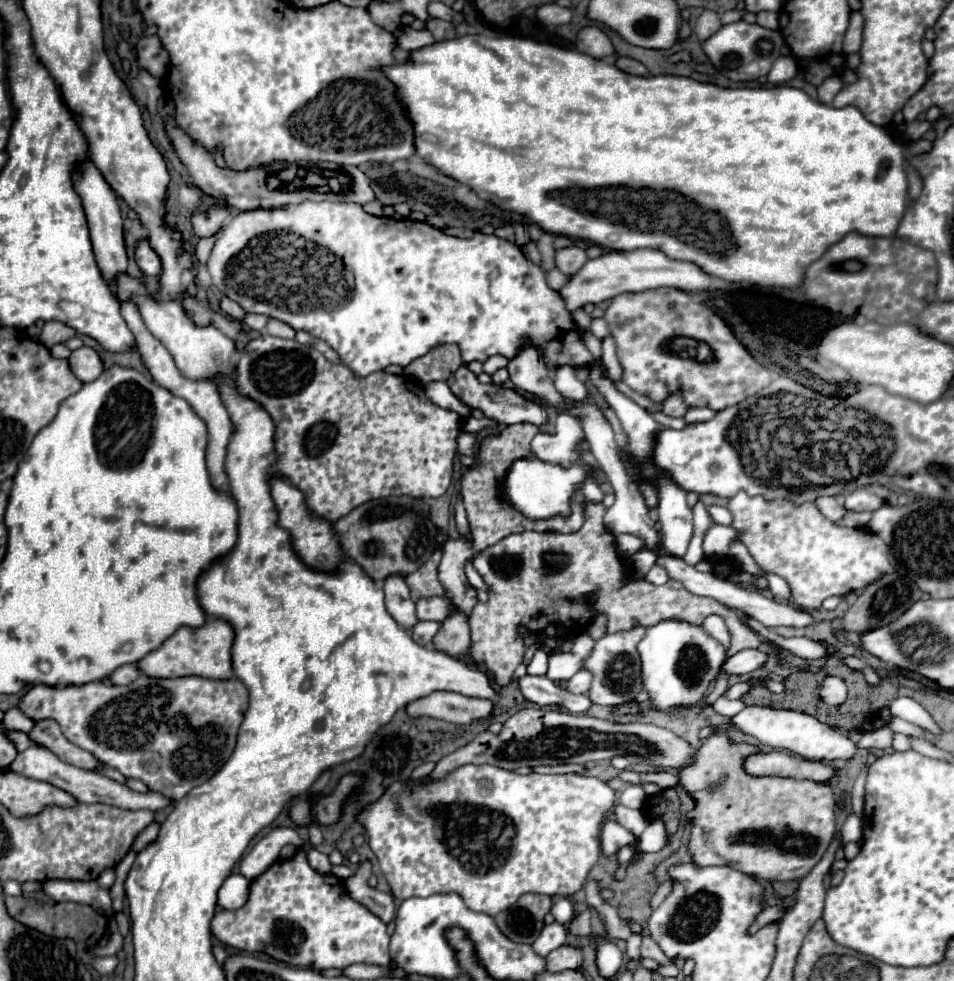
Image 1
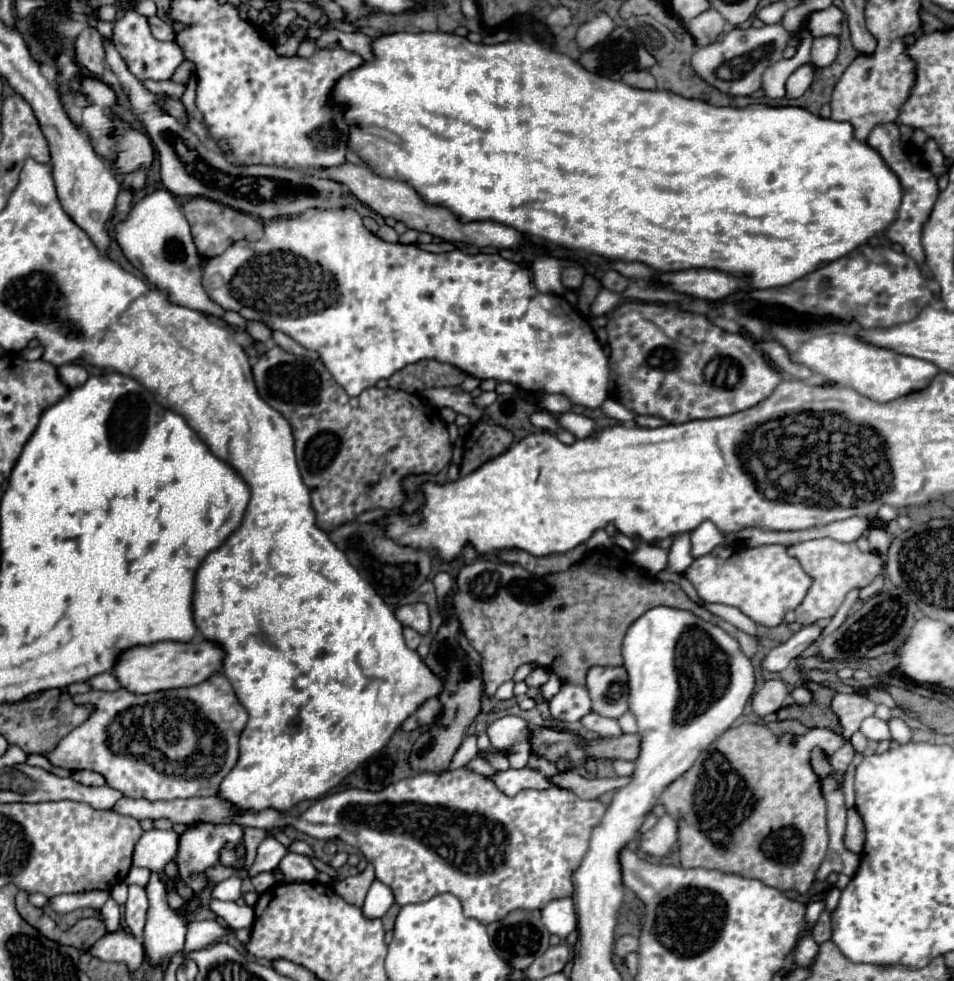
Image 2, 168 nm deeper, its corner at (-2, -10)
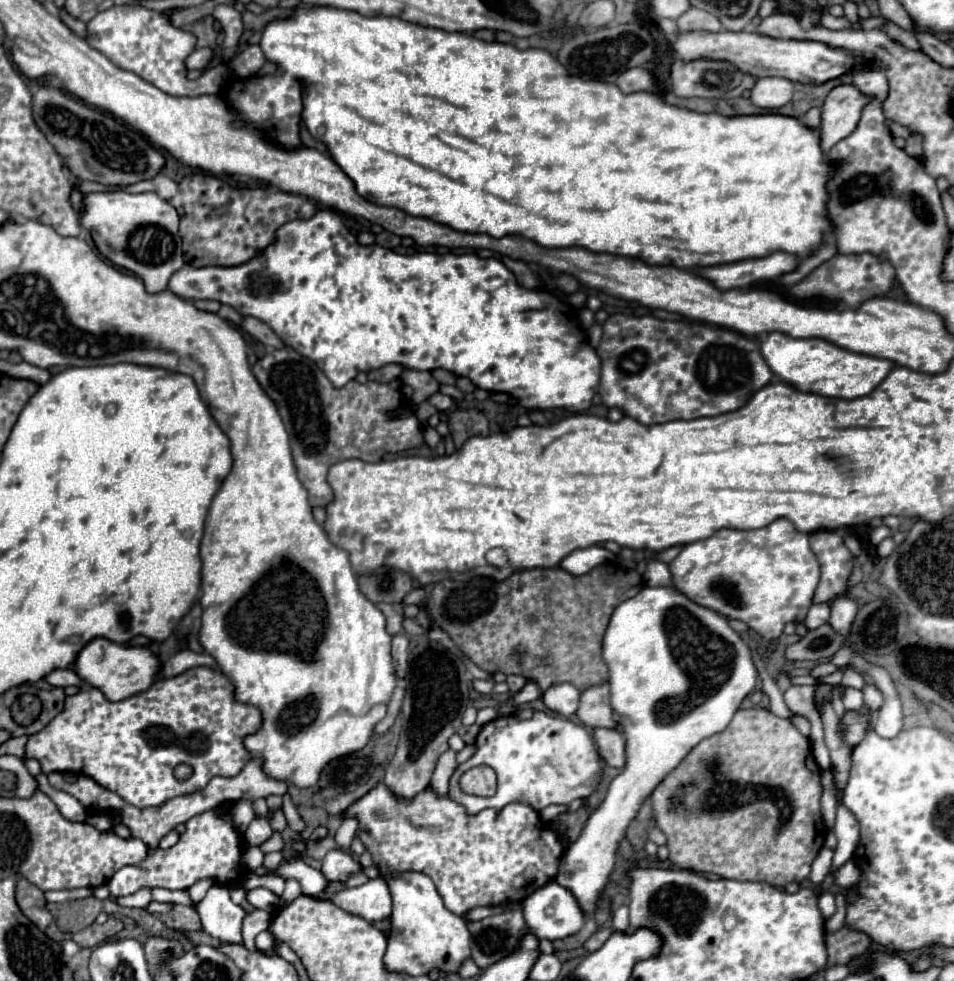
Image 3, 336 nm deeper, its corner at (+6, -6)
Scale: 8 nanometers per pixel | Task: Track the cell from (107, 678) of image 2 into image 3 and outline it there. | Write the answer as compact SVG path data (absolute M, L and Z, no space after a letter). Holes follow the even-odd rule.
M56 669L46 677L46 681L56 687L68 687L68 685L82 687L84 685L84 681L78 677L78 673L74 669Z

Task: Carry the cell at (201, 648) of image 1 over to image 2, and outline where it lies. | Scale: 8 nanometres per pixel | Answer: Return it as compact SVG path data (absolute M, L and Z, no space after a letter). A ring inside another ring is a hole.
M194 639L190 643L162 641L154 645L136 645L118 655L114 663L114 677L118 677L120 687L130 693L154 693L178 687L192 687L206 681L212 673L222 669L222 649L206 639Z

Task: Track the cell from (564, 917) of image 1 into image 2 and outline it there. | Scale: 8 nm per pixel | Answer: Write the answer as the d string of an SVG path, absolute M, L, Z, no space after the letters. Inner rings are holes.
M570 897L550 901L550 905L540 909L540 917L546 931L550 935L558 935L560 939L566 939L576 929L576 911Z

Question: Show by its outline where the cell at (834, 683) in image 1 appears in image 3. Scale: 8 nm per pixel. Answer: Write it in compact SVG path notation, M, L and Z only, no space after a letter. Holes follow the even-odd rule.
M854 859L846 861L840 869L834 871L834 883L840 885L840 887L844 887L844 889L856 885L856 883L858 883L858 877L860 877L860 869L858 869L858 865L854 863Z

